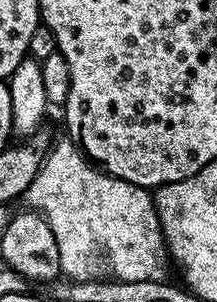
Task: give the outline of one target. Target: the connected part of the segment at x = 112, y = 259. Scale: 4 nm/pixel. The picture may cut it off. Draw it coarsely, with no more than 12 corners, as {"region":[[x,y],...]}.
{"region":[[55,140],[25,200],[69,280],[160,281],[151,190]]}

